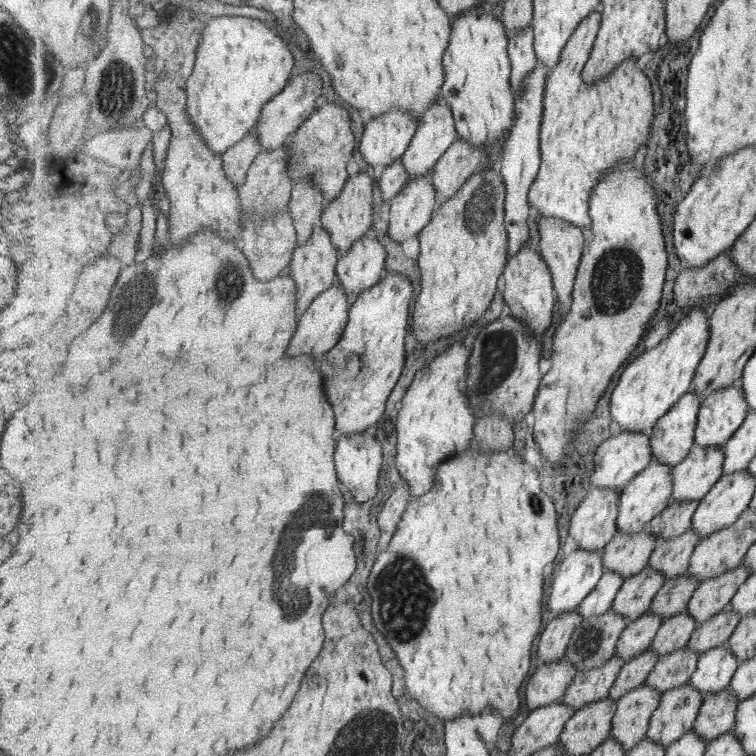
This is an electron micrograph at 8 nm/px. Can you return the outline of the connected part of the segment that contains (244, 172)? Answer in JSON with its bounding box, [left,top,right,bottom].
[223,128,262,191]

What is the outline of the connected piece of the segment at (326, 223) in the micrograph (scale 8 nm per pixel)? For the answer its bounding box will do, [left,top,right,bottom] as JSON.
[320,172,376,254]

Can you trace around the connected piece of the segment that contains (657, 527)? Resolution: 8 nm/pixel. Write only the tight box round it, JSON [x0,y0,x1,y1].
[648,501,700,539]

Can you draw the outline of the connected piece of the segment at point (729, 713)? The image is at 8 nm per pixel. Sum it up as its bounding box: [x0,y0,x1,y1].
[694,686,740,743]

